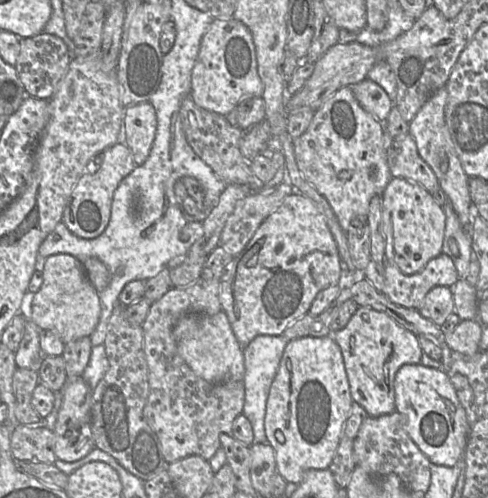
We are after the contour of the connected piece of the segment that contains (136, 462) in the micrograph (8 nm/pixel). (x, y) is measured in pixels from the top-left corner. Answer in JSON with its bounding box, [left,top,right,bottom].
[90,279,245,481]

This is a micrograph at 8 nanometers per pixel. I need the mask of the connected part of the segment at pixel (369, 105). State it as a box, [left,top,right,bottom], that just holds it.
[352,78,394,122]

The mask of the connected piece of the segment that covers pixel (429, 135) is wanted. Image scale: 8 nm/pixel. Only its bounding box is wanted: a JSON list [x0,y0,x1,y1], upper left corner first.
[409,87,471,228]

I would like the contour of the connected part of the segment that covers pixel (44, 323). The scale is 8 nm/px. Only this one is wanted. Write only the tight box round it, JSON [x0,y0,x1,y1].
[31,254,101,344]

